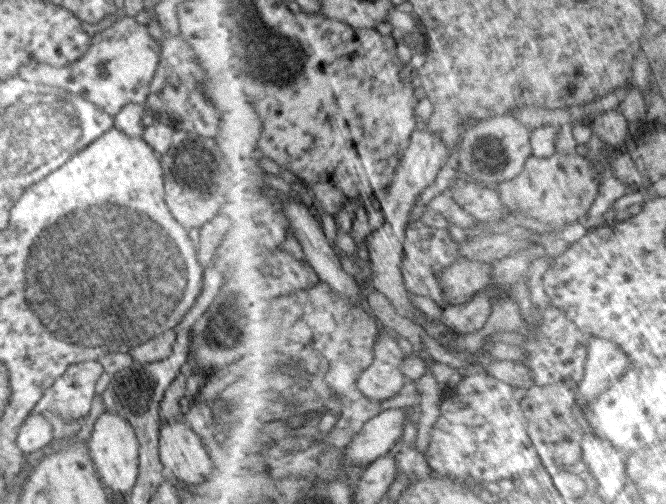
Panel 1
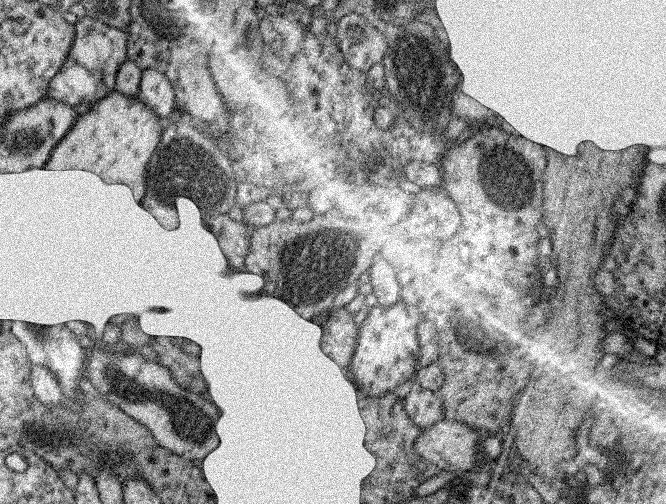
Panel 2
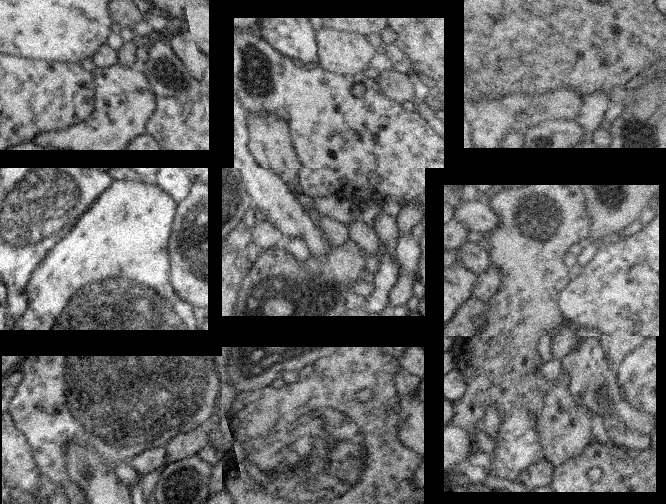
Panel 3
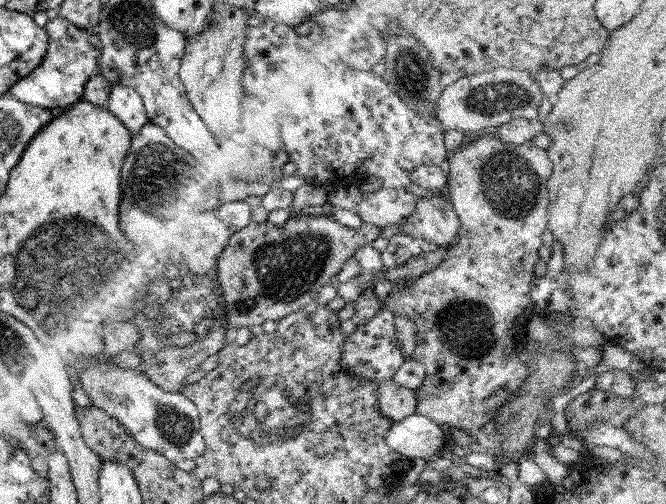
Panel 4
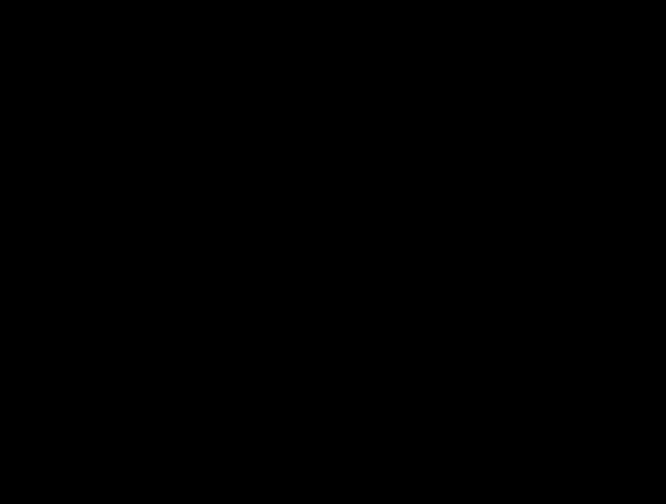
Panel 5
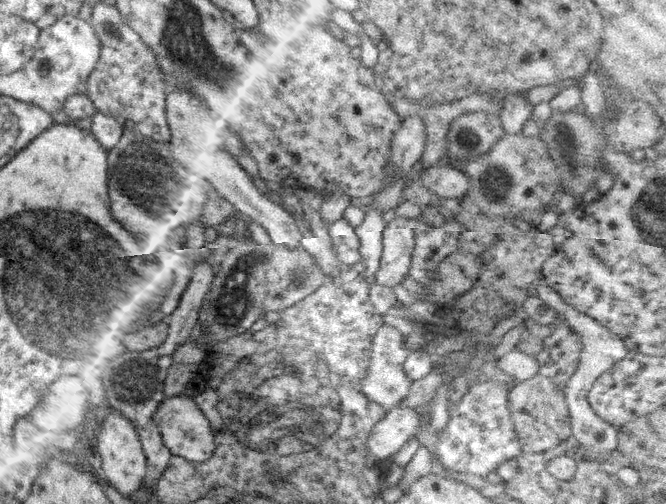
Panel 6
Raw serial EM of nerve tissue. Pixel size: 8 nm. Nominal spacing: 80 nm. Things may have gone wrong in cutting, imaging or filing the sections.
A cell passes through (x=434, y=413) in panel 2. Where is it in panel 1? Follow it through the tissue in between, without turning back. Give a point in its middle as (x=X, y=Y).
(x=382, y=379)

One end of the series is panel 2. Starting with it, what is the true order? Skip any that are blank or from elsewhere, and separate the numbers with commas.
2, 4, 3, 6, 1

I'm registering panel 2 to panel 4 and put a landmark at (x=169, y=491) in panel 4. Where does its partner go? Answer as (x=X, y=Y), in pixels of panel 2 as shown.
(x=184, y=490)

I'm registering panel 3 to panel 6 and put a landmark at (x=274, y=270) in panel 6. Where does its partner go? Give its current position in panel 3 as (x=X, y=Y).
(x=287, y=299)

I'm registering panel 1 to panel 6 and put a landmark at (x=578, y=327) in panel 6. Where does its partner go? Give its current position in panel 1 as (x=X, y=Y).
(x=580, y=339)

